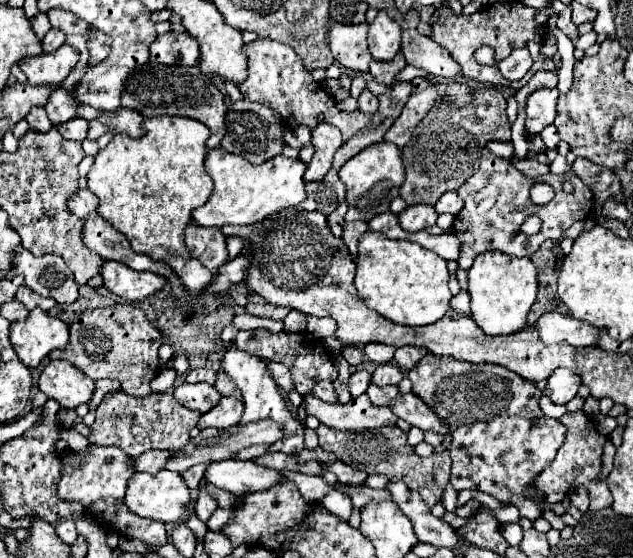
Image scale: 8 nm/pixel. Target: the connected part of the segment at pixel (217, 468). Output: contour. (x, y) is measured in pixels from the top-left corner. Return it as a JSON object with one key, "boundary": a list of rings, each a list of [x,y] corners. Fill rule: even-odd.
{"boundary":[[[252,460],[212,462],[204,472],[204,482],[214,484],[220,490],[232,492],[234,496],[268,490],[280,480],[282,474],[278,474],[276,470],[266,470],[264,466],[258,466]]]}

